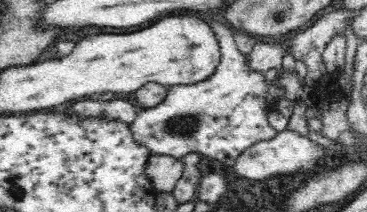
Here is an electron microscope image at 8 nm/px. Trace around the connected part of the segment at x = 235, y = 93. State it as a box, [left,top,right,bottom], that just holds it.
[128,22,278,169]

